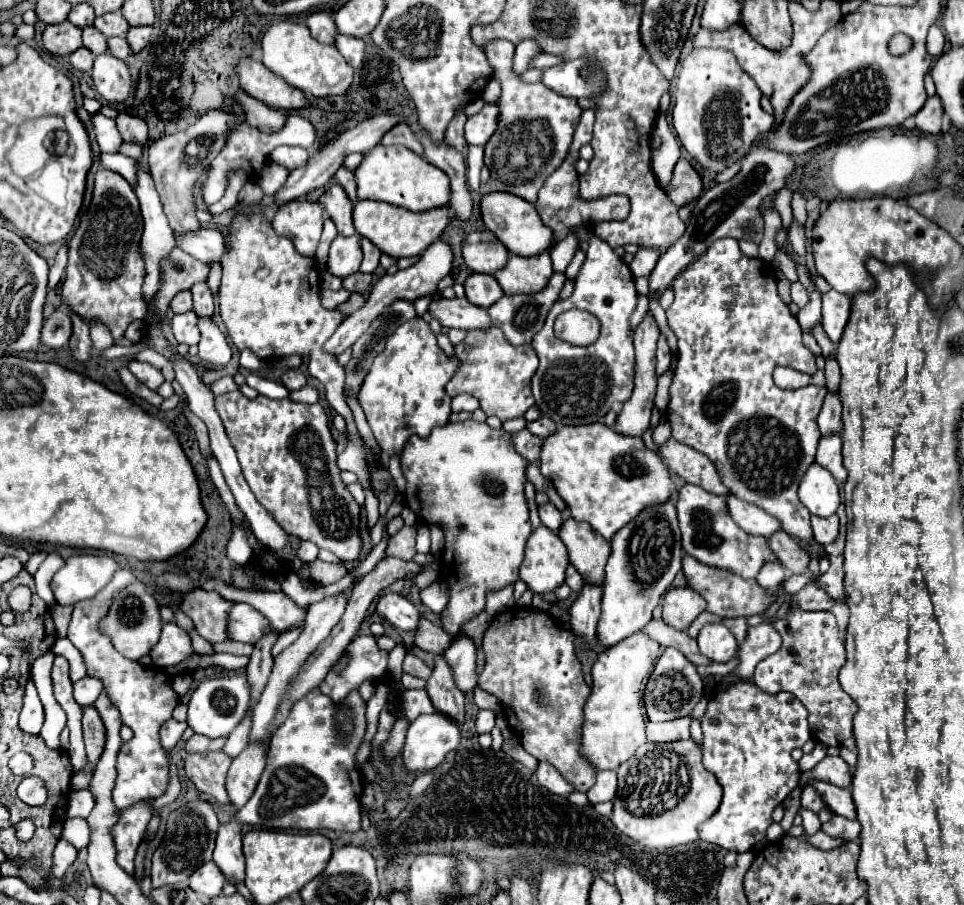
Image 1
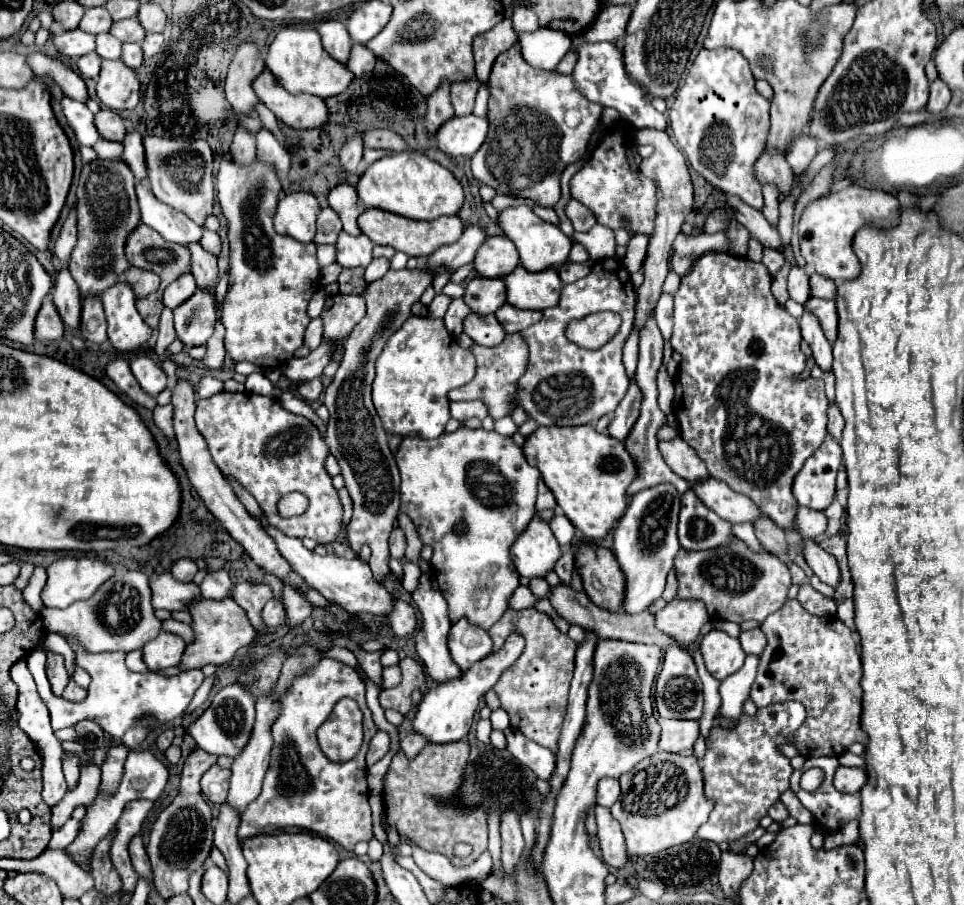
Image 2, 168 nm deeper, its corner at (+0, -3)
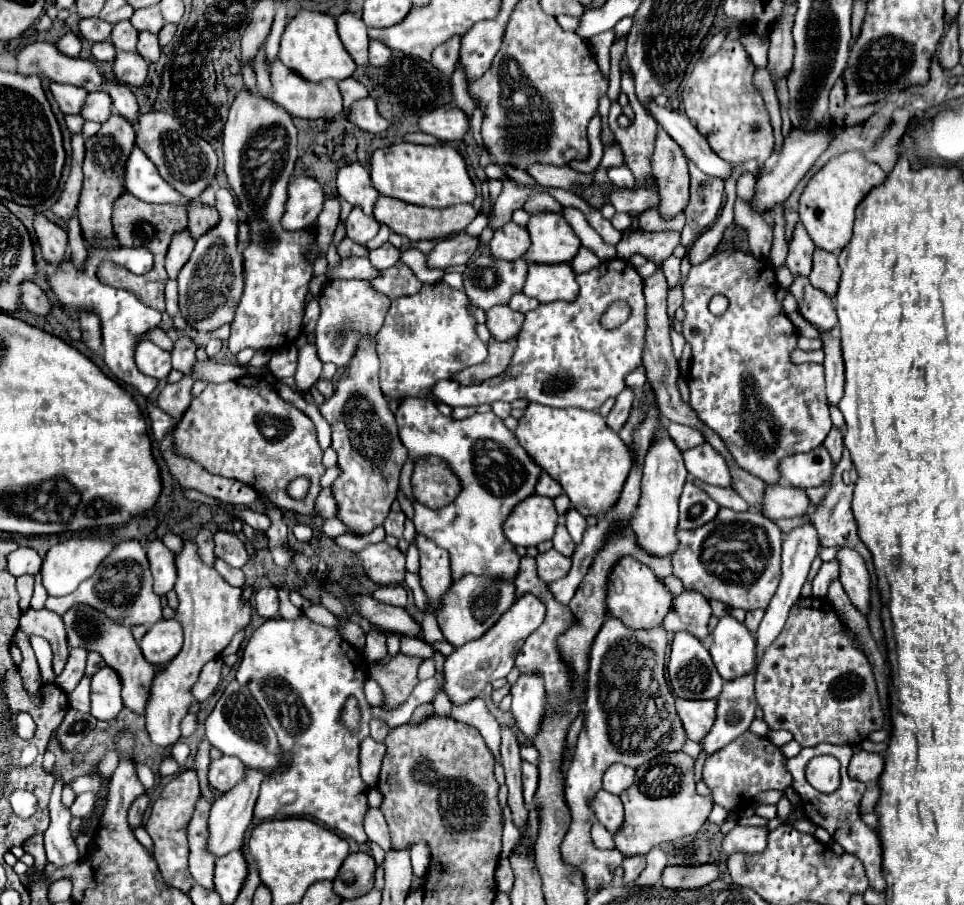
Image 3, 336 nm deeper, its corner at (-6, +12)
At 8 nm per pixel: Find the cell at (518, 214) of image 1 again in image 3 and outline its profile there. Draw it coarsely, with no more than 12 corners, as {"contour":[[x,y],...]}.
{"contour":[[561,214],[531,216],[527,262],[571,262],[581,242]]}

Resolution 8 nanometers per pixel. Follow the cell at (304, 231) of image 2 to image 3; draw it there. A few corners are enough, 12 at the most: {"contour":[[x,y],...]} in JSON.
{"contour":[[307,176],[293,178],[285,230],[305,230],[323,210],[325,192]]}

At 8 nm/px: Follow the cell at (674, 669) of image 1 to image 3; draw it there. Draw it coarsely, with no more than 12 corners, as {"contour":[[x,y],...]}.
{"contour":[[689,632],[671,642],[675,696],[717,698],[723,686],[709,650]]}

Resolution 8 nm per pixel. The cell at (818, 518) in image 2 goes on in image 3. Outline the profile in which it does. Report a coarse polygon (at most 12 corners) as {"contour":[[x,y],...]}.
{"contour":[[767,484],[761,512],[767,518],[807,516],[801,488]]}

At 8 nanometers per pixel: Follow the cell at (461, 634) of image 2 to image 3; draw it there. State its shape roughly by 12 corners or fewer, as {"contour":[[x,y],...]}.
{"contour":[[463,576],[437,620],[453,646],[479,638],[515,602],[515,580]]}

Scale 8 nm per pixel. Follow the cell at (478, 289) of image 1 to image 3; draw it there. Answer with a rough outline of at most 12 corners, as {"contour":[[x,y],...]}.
{"contour":[[477,256],[463,290],[481,310],[523,290],[525,260]]}

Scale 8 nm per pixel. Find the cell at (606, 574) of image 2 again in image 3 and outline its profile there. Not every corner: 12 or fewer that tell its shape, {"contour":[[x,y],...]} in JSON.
{"contour":[[625,556],[609,576],[607,610],[629,628],[657,628],[673,596]]}

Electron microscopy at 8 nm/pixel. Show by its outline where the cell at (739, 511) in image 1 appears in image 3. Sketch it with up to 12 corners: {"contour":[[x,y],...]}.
{"contour":[[701,444],[683,452],[687,472],[713,486],[731,486],[725,458]]}

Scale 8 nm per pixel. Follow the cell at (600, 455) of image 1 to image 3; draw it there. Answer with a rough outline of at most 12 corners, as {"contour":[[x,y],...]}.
{"contour":[[529,402],[519,444],[573,508],[619,500],[631,450],[599,412]]}

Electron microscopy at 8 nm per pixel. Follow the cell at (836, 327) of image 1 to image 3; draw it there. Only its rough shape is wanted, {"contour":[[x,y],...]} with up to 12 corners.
{"contour":[[795,276],[789,292],[817,330],[837,326],[833,300]]}

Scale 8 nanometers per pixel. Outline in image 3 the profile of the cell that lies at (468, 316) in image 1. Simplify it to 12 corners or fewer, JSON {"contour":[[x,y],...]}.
{"contour":[[509,306],[487,312],[495,340],[511,340],[521,332],[525,316]]}

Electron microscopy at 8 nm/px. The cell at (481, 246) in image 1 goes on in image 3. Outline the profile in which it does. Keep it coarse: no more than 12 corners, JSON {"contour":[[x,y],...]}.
{"contour":[[509,222],[495,230],[495,258],[517,260],[531,246],[527,228]]}

